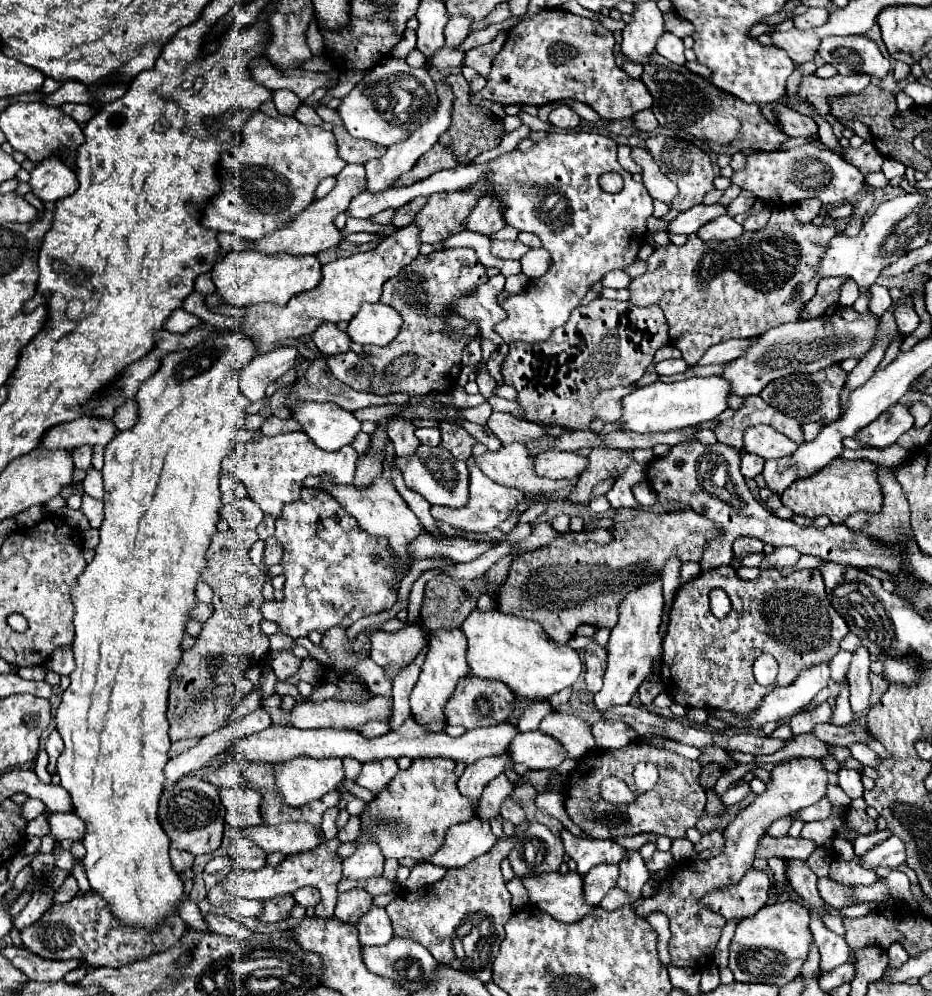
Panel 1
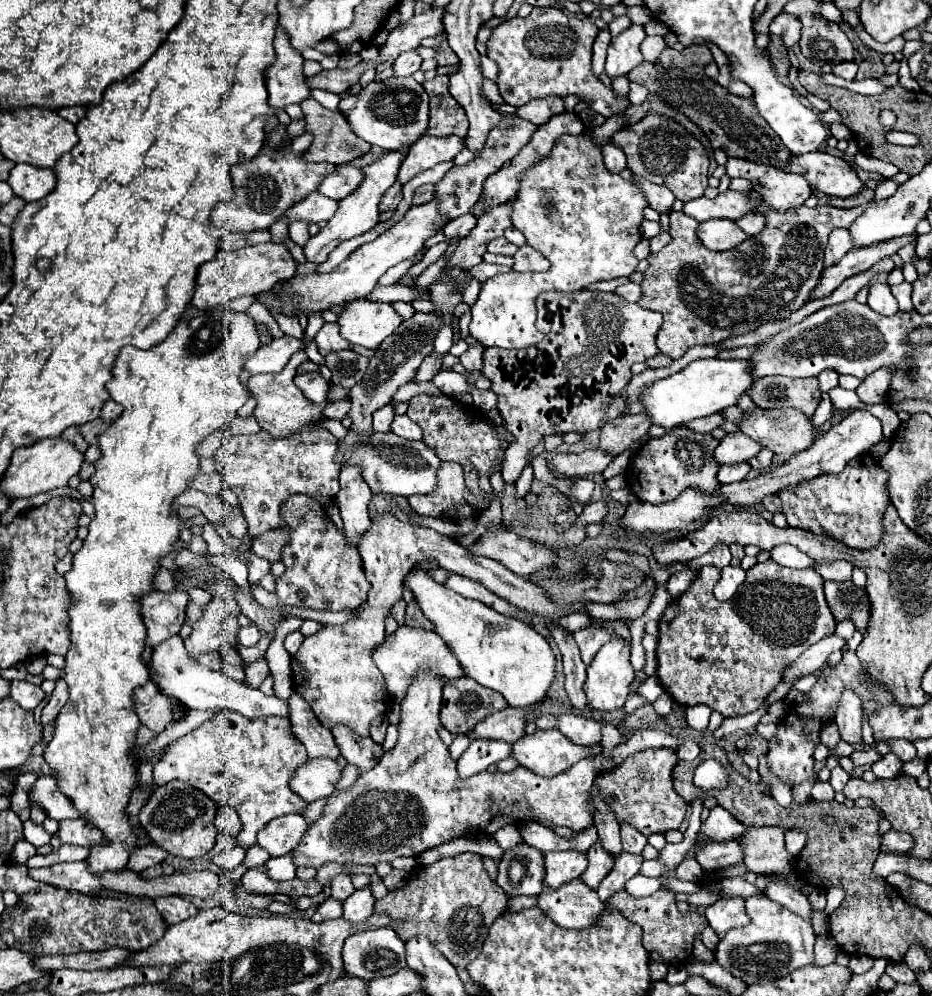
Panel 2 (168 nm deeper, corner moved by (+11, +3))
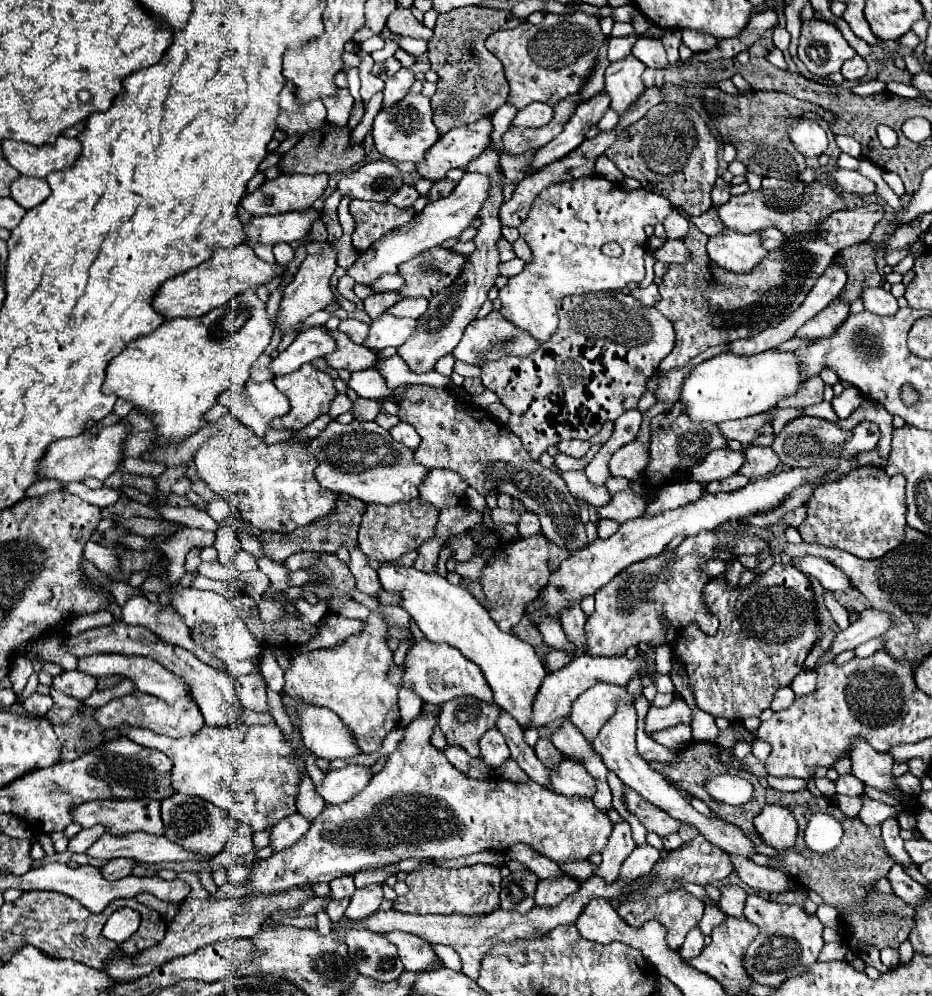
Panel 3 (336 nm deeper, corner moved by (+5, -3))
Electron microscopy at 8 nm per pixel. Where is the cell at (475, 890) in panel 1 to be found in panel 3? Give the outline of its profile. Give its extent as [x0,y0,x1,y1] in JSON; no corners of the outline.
[394,864,500,914]

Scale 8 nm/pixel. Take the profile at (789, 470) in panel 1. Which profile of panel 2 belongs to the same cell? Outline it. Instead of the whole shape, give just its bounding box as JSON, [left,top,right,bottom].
[750,448,774,470]

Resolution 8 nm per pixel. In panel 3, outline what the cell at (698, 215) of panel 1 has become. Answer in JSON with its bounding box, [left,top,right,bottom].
[718,180,846,234]

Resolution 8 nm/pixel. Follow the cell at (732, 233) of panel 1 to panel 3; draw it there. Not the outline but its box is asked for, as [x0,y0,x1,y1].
[708,230,768,274]

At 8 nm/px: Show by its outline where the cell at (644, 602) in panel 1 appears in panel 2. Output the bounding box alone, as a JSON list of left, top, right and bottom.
[584,636,634,712]

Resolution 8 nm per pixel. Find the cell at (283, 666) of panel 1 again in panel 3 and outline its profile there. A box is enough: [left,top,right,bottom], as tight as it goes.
[234,674,268,712]

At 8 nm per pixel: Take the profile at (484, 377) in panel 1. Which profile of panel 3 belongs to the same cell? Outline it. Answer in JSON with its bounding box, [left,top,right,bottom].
[452,310,540,364]

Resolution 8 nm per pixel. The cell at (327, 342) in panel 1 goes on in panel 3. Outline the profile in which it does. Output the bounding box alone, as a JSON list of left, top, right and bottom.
[326,330,376,372]

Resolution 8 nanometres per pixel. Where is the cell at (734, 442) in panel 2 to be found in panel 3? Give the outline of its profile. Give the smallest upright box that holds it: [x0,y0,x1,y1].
[688,448,744,484]

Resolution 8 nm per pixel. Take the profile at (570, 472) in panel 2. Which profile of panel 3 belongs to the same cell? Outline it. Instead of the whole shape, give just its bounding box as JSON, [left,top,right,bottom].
[610,440,648,480]

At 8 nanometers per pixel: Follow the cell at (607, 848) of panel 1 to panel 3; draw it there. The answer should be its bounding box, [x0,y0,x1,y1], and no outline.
[534,874,580,906]

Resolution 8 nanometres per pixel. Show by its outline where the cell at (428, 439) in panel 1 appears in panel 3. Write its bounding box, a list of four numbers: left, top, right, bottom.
[390,422,420,450]

